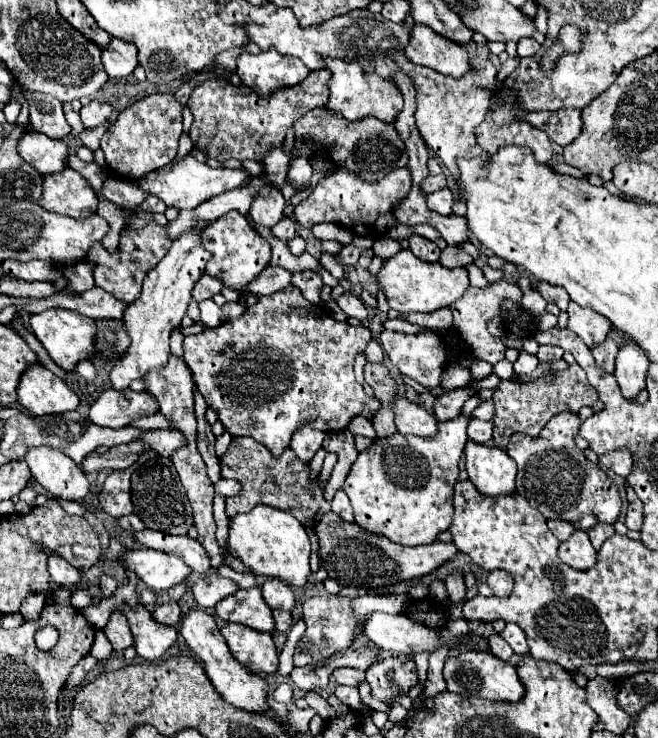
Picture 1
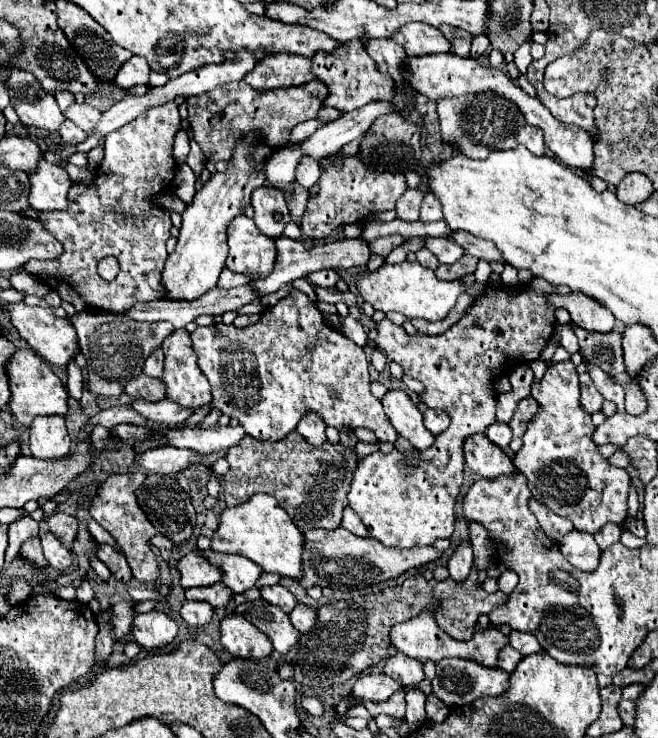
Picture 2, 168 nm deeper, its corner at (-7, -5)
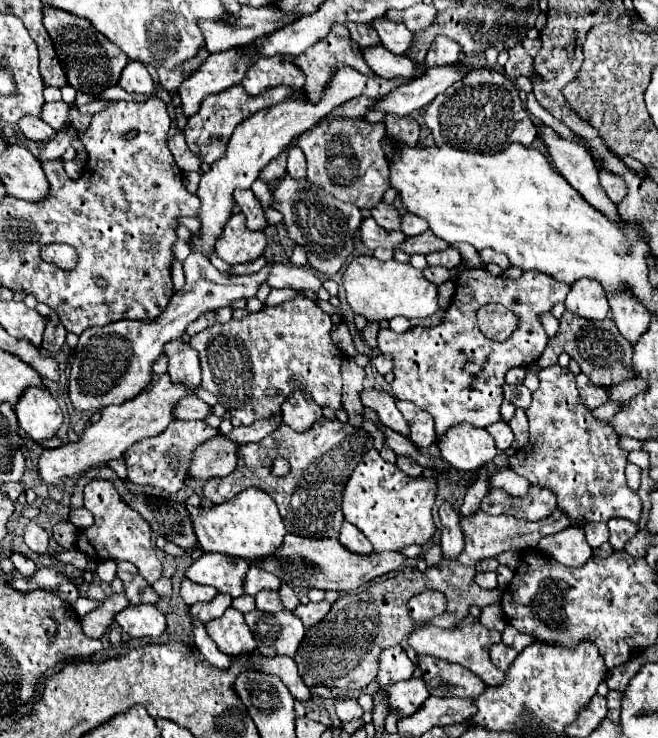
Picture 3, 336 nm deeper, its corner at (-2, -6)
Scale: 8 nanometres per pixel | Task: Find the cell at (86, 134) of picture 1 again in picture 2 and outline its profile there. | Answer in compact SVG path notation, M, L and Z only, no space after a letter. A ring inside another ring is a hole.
M65 121L65 125L61 125L61 129L59 129L59 135L69 145L77 145L77 143L83 143L87 139L85 131L79 129L73 121Z

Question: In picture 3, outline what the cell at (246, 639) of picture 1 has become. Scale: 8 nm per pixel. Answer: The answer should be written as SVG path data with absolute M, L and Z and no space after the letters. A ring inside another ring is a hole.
M228 608L220 618L206 622L206 632L216 642L218 650L228 656L256 650L256 640L244 622L242 612L234 608Z

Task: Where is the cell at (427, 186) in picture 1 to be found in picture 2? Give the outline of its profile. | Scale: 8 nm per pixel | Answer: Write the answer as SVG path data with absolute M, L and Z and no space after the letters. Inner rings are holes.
M419 187L405 191L403 197L401 197L401 201L397 201L397 207L395 207L397 217L403 219L403 221L417 221L419 219L421 201L423 201L423 197L427 193L429 193L427 189L419 189Z

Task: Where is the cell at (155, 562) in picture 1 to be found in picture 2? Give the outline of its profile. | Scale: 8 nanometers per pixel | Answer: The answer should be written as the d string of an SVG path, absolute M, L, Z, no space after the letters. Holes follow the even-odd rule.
M189 553L185 557L181 557L177 561L177 571L181 575L181 585L183 589L189 587L205 587L205 585L213 585L221 579L219 569L213 569L213 565L209 565L203 557L199 557L197 553Z

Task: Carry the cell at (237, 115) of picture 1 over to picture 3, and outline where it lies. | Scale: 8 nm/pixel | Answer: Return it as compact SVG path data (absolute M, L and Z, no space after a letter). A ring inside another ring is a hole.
M232 86L224 92L218 92L218 94L210 94L206 96L202 102L200 102L200 110L198 114L194 114L188 124L186 124L186 144L188 148L206 164L212 164L216 160L220 160L226 152L226 144L234 132L234 128L246 120L248 116L252 116L254 110L260 110L264 106L274 106L276 102L282 102L284 98L288 96L294 96L294 94L304 94L304 90L292 90L288 86L276 86L272 90L264 90L262 94L258 96L248 96L244 94L244 88L242 86Z

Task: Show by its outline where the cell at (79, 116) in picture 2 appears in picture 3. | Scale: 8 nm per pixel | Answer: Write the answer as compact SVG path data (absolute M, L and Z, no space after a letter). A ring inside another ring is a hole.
M62 100L60 102L44 102L40 118L58 132L68 122L68 106L66 106L66 102L62 102Z

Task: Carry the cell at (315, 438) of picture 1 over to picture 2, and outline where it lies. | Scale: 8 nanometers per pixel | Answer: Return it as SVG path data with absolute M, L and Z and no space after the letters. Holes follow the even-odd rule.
M311 413L309 417L303 417L299 421L297 433L303 435L309 441L309 445L313 445L313 447L321 447L327 441L327 437L325 437L325 423L319 417L315 417L315 413Z

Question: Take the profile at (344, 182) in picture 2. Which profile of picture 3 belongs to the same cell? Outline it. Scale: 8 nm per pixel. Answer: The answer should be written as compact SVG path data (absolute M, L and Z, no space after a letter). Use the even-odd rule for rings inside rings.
M340 116L332 122L322 120L298 138L298 146L302 148L308 160L308 180L312 184L322 186L326 192L330 192L342 202L350 202L358 208L372 210L376 204L382 202L384 192L390 188L388 164L380 148L380 140L384 138L384 134L384 122L370 124L362 116Z

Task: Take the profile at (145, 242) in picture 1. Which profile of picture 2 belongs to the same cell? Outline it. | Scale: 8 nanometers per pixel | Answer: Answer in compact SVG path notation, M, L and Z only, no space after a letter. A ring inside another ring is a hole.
M171 101L141 113L129 125L109 133L103 141L105 159L99 165L99 187L73 183L69 209L61 213L23 211L29 217L39 217L49 233L57 235L63 243L65 253L53 261L29 261L21 271L43 279L63 301L73 303L77 311L91 305L109 313L123 313L139 301L161 299L163 289L159 279L167 257L165 243L169 239L171 219L169 211L151 205L149 197L167 191L175 177L173 141L177 131L181 131L181 117L177 103ZM107 255L115 255L121 265L113 281L105 281L97 273L97 263Z

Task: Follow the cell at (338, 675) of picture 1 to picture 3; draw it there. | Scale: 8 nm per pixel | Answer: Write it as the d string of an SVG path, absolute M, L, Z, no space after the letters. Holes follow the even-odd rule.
M410 678L398 682L396 686L388 688L386 694L390 698L390 710L400 710L402 716L412 716L430 696L422 678Z

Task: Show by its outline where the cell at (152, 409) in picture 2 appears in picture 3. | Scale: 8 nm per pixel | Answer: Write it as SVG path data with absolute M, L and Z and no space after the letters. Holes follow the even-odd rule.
M188 396L176 404L176 418L182 420L204 420L212 414L212 408L198 396Z

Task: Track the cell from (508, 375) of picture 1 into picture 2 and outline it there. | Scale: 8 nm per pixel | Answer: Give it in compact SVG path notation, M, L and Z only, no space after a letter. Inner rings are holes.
M571 361L547 367L545 377L531 385L531 395L539 401L541 413L523 435L523 447L513 463L527 477L533 499L541 501L555 515L569 519L577 531L595 533L605 523L621 523L627 517L629 475L611 467L597 453L591 439L595 429L591 415L579 407L579 377Z

